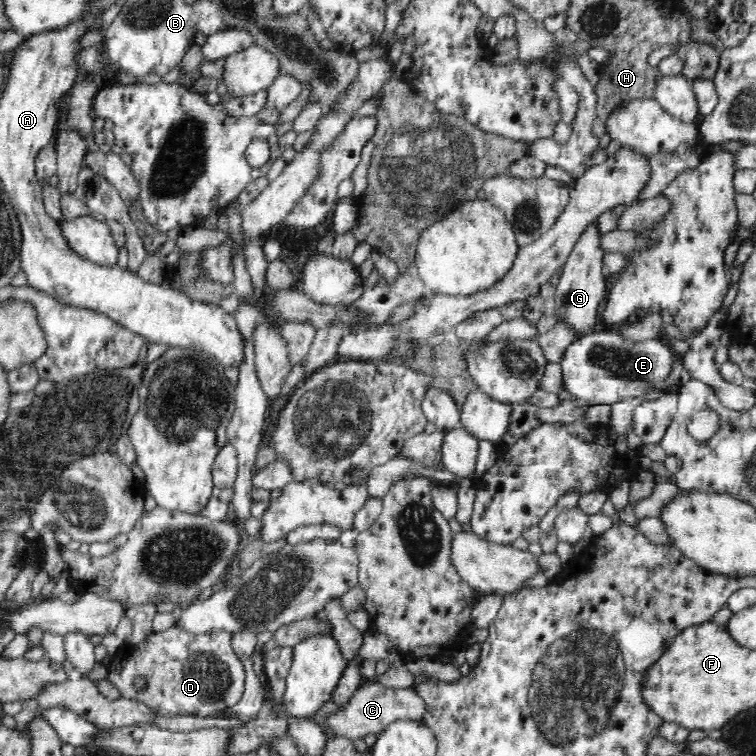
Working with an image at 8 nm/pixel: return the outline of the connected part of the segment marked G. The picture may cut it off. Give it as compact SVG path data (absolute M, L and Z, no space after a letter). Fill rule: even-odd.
M595 223L588 228L586 233L582 234L577 246L566 259L559 283L555 287L556 310L554 310L554 314L556 314L556 320L563 322L567 328L573 330L574 341L578 340L580 336L592 333L594 326L598 324L600 306L604 300L607 300L609 276L602 268L604 253Z

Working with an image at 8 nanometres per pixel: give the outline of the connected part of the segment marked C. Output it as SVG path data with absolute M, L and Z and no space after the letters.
M366 682L352 698L348 707L330 714L320 720L324 732L333 732L335 736L356 740L364 736L377 736L399 721L424 722L429 712L429 704L413 689L387 688L382 684Z

